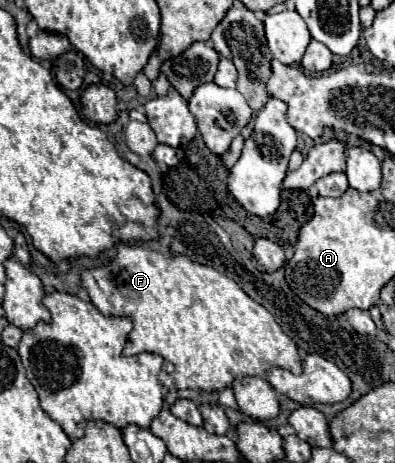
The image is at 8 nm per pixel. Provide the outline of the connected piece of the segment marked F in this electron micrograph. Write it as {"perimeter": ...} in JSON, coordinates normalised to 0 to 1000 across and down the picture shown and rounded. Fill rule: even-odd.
{"perimeter":[[[306,523],[291,557],[281,557],[266,575],[215,579],[205,587],[205,618],[220,626],[230,652],[261,678],[337,687],[337,713],[311,760],[322,769],[357,760],[408,765],[423,782],[438,786],[438,803],[423,803],[423,812],[413,808],[408,821],[423,821],[418,829],[448,842],[559,842],[570,834],[585,834],[595,816],[666,812],[686,790],[727,795],[742,808],[762,803],[752,747],[706,708],[696,687],[661,657],[630,644],[595,605],[575,600],[534,575],[489,566],[468,549],[418,553],[347,527]]]}

